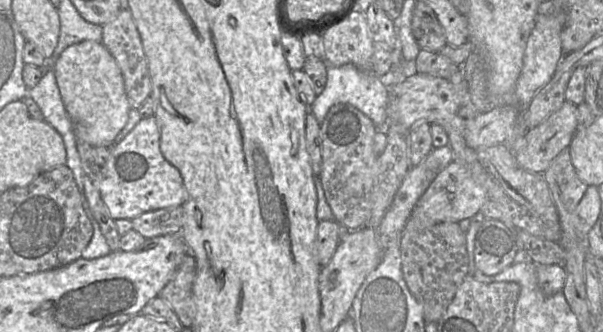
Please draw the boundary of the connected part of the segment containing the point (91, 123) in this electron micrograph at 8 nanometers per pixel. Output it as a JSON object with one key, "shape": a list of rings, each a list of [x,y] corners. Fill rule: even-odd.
{"shape":[[[84,41],[67,47],[53,68],[65,109],[74,124],[76,139],[82,139],[93,147],[112,145],[129,119],[131,110],[126,95],[124,78],[114,57],[102,42]]]}

